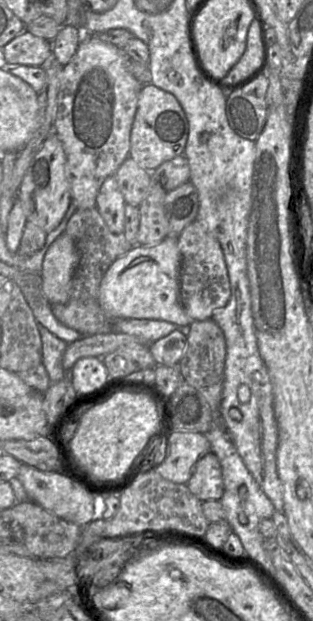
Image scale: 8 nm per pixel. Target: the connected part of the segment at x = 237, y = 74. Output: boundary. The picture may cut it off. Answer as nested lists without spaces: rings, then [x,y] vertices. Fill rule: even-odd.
[[[253,19],[248,30],[245,52],[229,73],[224,78],[221,78],[222,82],[235,83],[242,80],[259,67],[261,59],[262,40],[259,24],[257,20]]]

